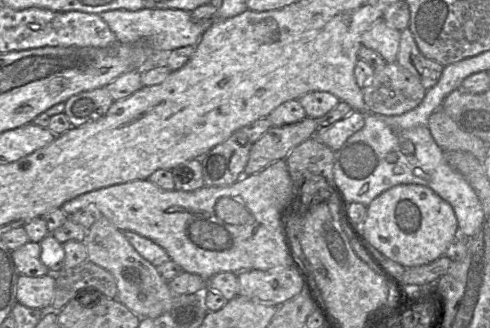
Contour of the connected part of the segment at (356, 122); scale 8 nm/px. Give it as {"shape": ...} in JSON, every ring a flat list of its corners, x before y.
{"shape":[[352,111,345,118,329,127,318,129,312,138,328,146,333,152,339,150,347,139,364,127,365,113]]}

